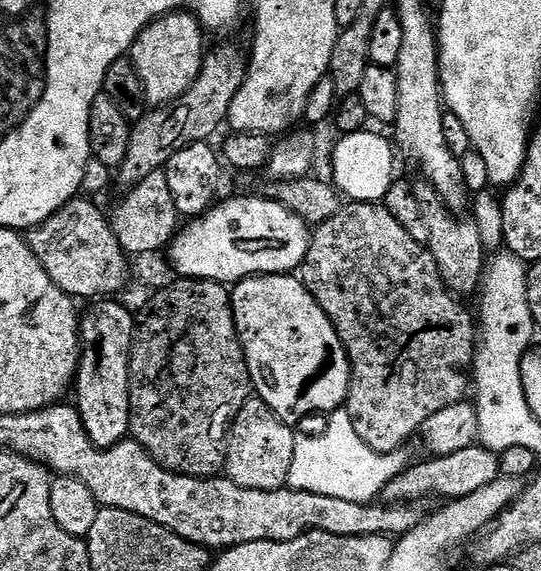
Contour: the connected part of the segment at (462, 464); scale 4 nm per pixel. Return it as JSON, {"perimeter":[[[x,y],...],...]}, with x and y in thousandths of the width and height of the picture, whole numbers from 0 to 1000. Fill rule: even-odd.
{"perimeter":[[[889,778],[856,785],[850,792],[810,800],[789,800],[789,809],[752,814],[743,828],[734,830],[723,844],[706,856],[702,872],[713,883],[773,883],[778,872],[817,872],[810,876],[837,876],[872,869],[885,855],[915,844],[928,835],[921,795]]]}

